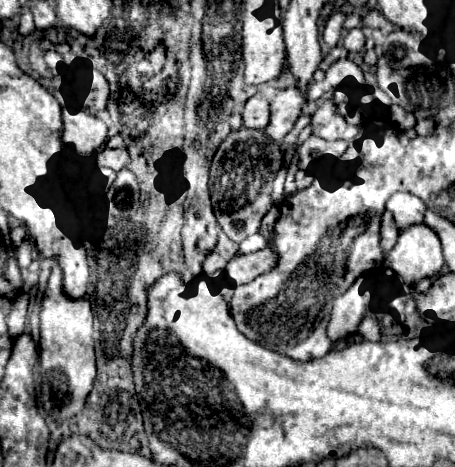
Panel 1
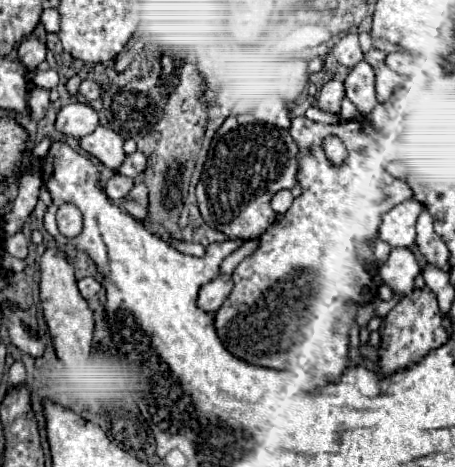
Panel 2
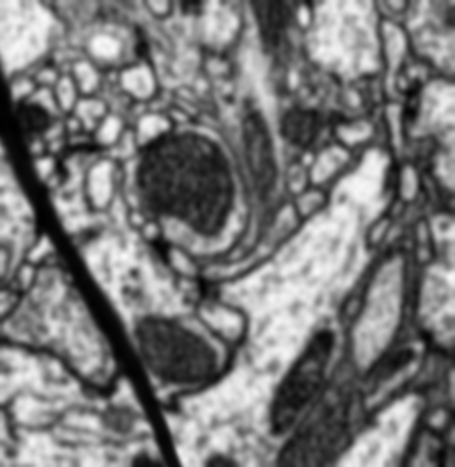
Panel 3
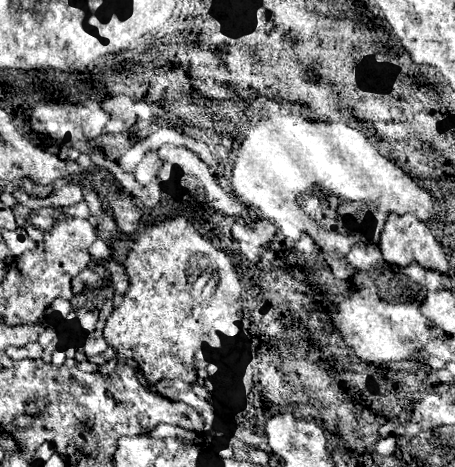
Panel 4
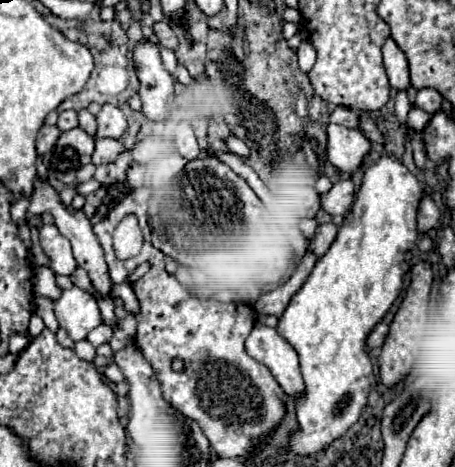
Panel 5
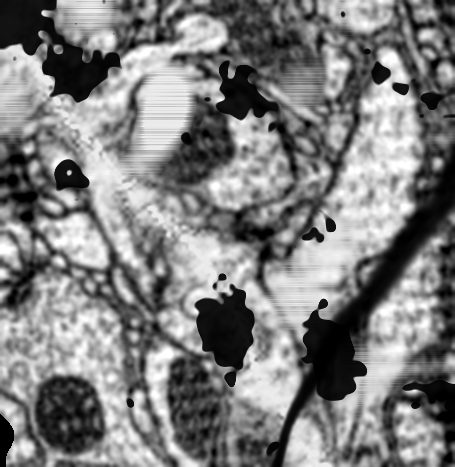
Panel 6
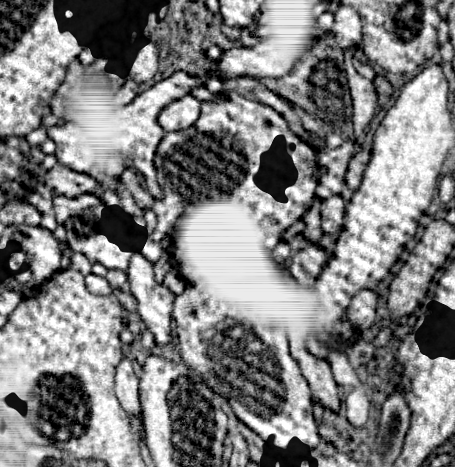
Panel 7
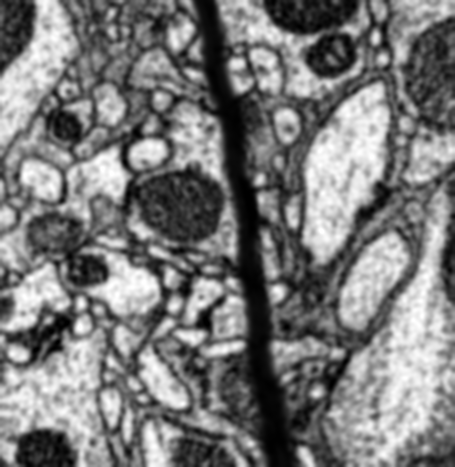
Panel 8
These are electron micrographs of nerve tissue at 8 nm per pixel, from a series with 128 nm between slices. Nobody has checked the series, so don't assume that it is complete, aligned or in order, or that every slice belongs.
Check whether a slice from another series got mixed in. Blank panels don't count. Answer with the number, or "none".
4

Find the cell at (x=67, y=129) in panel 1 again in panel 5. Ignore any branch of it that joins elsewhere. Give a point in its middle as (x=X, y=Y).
(x=337, y=203)

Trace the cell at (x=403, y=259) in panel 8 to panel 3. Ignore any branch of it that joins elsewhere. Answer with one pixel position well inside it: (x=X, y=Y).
(x=376, y=327)

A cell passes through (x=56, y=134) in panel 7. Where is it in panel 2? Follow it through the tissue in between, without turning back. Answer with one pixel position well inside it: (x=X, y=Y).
(x=397, y=230)

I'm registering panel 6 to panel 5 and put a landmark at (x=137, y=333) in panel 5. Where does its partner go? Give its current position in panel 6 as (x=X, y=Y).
(x=150, y=268)

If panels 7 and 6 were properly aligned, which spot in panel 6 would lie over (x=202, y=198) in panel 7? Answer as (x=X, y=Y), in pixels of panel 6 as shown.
(x=172, y=178)

